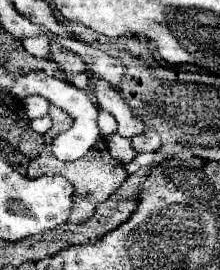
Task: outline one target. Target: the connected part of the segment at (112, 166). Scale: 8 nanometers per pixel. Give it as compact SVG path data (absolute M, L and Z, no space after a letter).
M50 105L48 116L52 118L52 128L48 130L48 143L40 156L32 160L32 164L26 168L26 172L28 172L30 178L38 178L38 176L42 176L42 174L62 174L62 176L66 176L68 180L72 180L72 184L74 184L74 196L68 222L70 222L70 224L84 224L84 222L94 214L96 206L98 206L100 202L108 200L108 198L122 186L122 182L126 180L128 174L126 174L124 166L122 166L120 162L116 162L116 160L108 154L108 144L106 144L106 140L98 140L98 142L92 146L92 150L89 150L86 156L82 156L82 158L76 160L76 162L60 162L58 158L54 158L51 150L52 140L54 140L54 136L58 136L60 132L64 132L64 130L68 130L68 128L72 126L72 118L70 118L70 114L66 114L64 110L60 110L60 108L56 108L54 105Z

